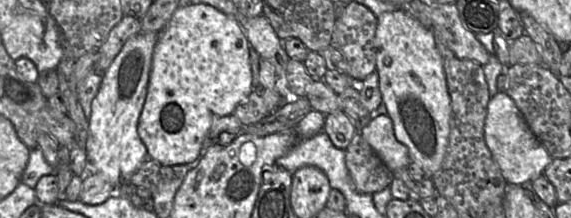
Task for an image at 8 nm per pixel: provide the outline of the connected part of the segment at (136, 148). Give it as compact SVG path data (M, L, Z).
M140 32L129 38L103 73L98 93L91 104L86 143L88 165L114 186L127 181L148 159L137 126L147 95L153 51L158 37L159 32Z

